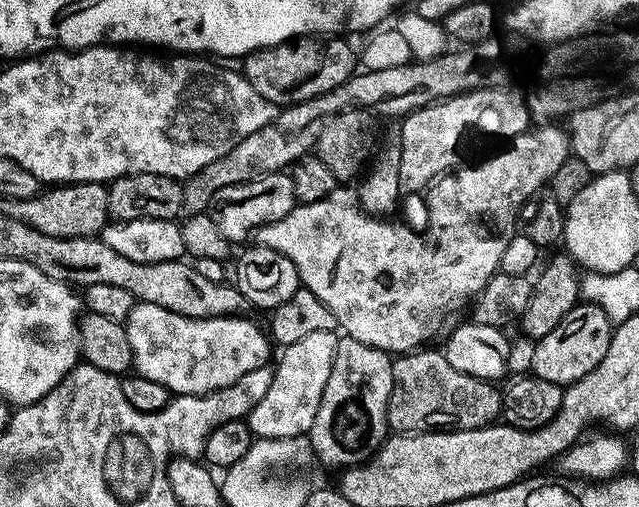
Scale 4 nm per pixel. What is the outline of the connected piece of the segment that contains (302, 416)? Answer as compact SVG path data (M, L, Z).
M315 331L312 335L300 339L296 343L285 346L281 350L282 358L278 365L273 366L272 387L264 391L264 399L252 407L250 414L245 417L247 428L255 438L276 440L288 440L290 438L301 438L309 434L312 419L316 417L316 407L320 407L320 399L324 395L324 387L328 383L328 375L332 375L332 359L336 355L339 334L334 331Z

